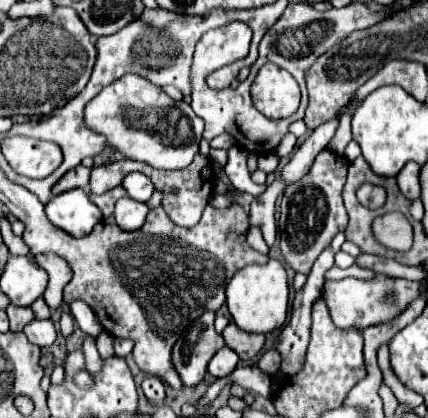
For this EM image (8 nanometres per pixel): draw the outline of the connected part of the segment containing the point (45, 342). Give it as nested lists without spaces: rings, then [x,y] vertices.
[[[33,320],[29,322],[25,328],[23,328],[27,340],[39,348],[49,348],[53,342],[55,342],[55,326],[51,320]]]

